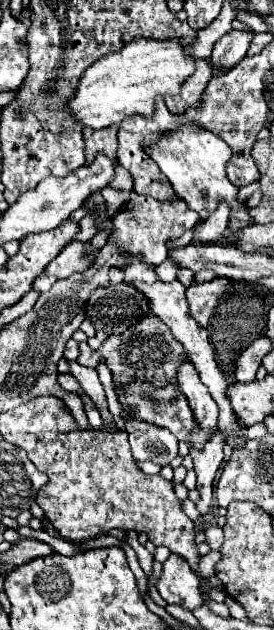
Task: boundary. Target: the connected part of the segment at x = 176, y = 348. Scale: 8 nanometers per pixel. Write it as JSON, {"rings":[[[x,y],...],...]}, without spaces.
{"rings":[[[155,315],[143,319],[143,323],[137,323],[135,327],[131,327],[131,331],[127,331],[123,335],[107,337],[97,351],[91,351],[91,347],[85,341],[79,343],[79,349],[81,349],[81,355],[77,361],[81,365],[95,369],[99,365],[99,361],[105,361],[119,385],[125,385],[135,377],[151,379],[157,387],[161,387],[167,381],[175,383],[175,371],[179,369],[179,363],[183,363],[183,359],[187,359],[183,347],[171,335],[167,325],[161,323],[159,317],[155,317]]]}

